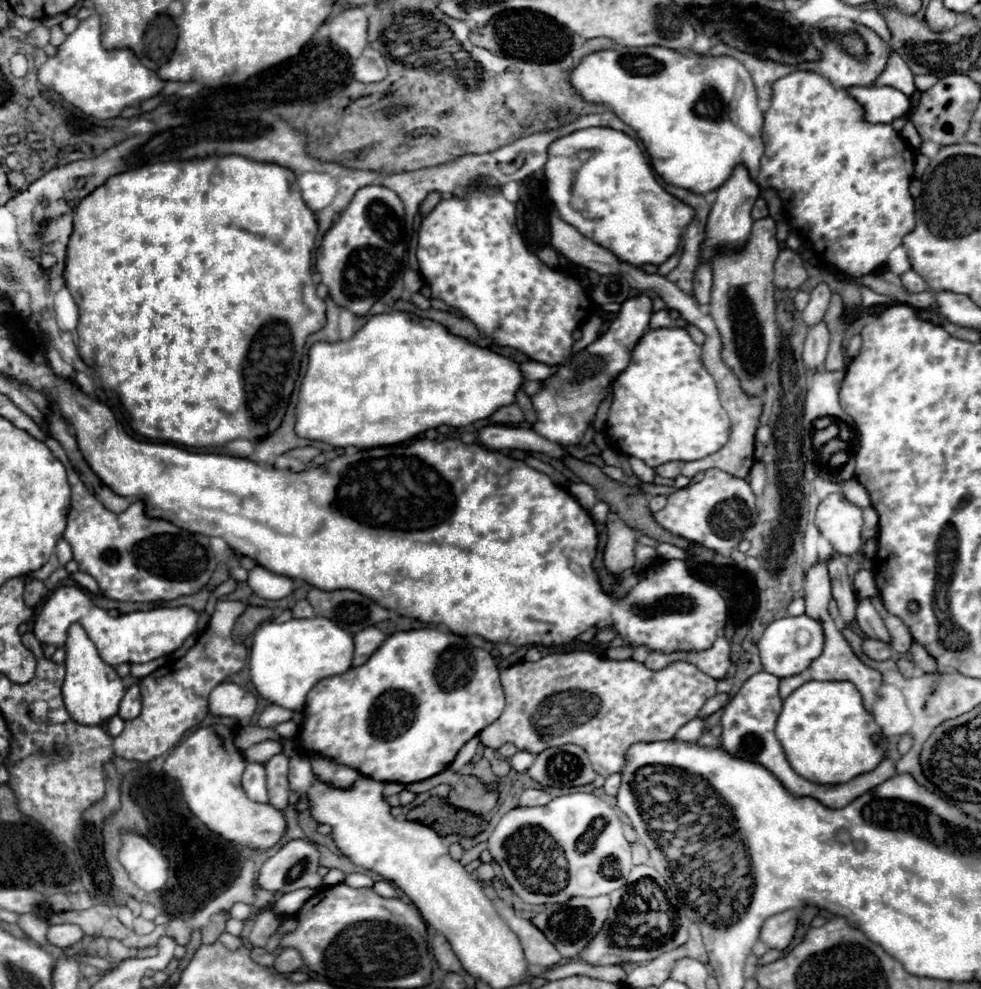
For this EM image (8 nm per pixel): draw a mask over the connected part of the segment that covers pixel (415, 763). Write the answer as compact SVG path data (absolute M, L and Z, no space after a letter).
M426 627L426 629L414 629L414 631L400 631L400 633L390 635L380 645L380 649L376 649L376 653L372 653L372 657L364 665L352 667L342 675L322 679L318 685L314 685L314 689L308 693L308 701L304 705L304 725L300 725L300 729L298 729L296 743L304 755L324 753L324 757L332 757L332 761L340 761L340 765L352 765L352 769L356 769L360 775L372 777L374 781L382 781L382 783L394 781L394 783L410 785L410 783L424 781L432 775L442 773L454 761L460 747L466 741L470 741L474 735L478 735L484 727L488 727L492 721L496 721L500 717L502 709L504 709L504 691L502 691L502 685L498 679L498 667L488 653L474 649L472 645L468 645L468 641L464 637L458 637L444 629Z

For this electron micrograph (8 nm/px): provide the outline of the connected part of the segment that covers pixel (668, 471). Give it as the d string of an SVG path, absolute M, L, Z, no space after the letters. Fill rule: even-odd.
M664 463L658 467L658 477L678 477L682 469L682 463Z

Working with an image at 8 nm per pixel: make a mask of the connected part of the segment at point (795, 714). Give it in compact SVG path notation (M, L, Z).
M808 681L790 693L776 721L776 737L782 743L788 763L792 769L814 783L846 783L856 775L868 773L878 767L886 757L888 741L876 725L874 717L864 709L858 689L850 681Z

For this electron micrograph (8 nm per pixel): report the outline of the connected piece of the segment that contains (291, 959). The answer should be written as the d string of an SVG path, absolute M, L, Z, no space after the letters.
M292 947L282 949L282 953L276 957L276 963L274 963L274 969L278 973L292 973L292 971L298 971L302 967L304 967L304 961L302 961L300 953Z

